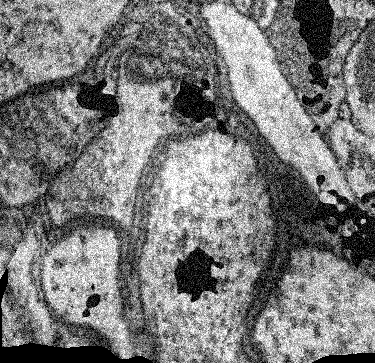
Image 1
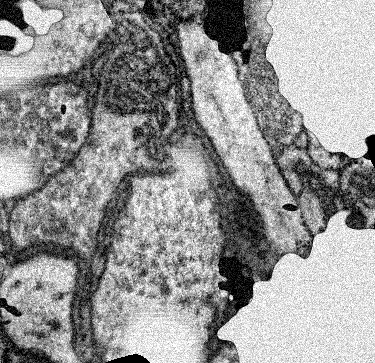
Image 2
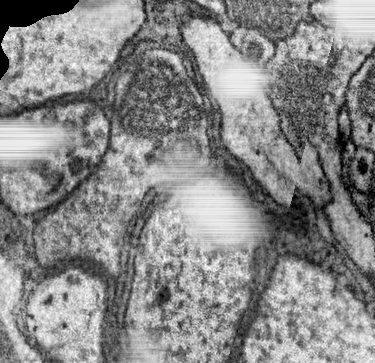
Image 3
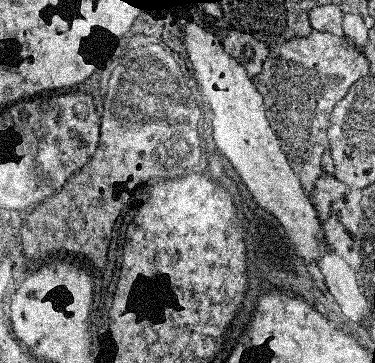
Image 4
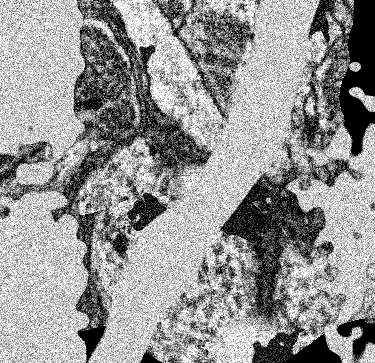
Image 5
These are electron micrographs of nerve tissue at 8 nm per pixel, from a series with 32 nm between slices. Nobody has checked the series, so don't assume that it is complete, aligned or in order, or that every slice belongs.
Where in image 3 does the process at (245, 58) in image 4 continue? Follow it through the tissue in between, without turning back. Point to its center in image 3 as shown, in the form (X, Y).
(256, 49)

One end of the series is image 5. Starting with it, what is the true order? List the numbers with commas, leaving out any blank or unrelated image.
5, 3, 4, 1, 2

